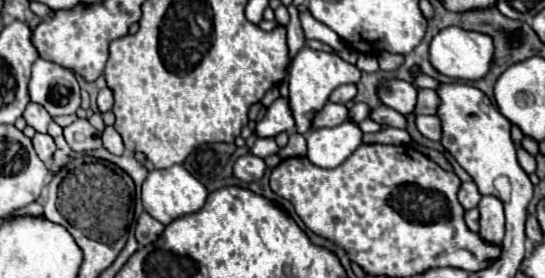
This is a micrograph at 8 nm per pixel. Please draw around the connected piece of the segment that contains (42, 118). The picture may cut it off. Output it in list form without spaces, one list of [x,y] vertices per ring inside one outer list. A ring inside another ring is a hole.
[[[31,102],[27,108],[25,108],[23,118],[25,118],[25,122],[27,122],[29,126],[33,126],[37,132],[47,132],[49,122],[53,120],[53,118],[47,114],[47,110],[45,110],[43,106],[33,104],[33,102]]]

